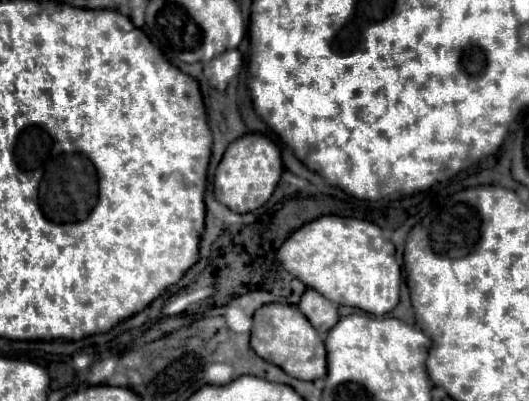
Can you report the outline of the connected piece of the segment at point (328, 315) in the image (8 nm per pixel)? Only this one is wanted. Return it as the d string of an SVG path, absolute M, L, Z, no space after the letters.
M307 289L299 301L299 309L301 313L305 313L305 317L309 317L309 323L317 329L317 333L321 333L321 337L339 321L337 315L337 303L325 299L321 293Z

